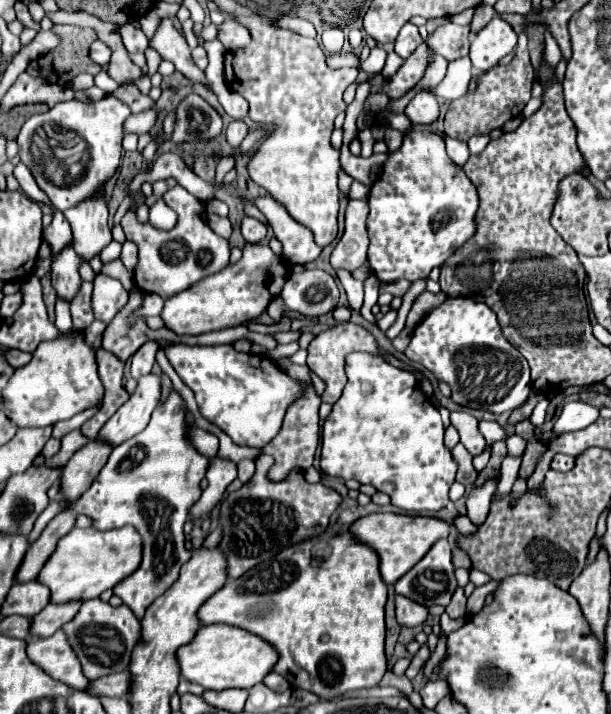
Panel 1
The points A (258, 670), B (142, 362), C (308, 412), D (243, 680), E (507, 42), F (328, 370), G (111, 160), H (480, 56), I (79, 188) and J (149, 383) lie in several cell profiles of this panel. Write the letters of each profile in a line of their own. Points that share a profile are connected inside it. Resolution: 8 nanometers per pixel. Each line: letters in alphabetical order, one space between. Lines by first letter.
A D
B
C
E H
F
G I
J

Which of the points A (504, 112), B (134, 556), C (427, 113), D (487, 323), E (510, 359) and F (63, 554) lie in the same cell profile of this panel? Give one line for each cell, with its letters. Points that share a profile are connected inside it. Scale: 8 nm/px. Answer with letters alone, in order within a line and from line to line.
A
B F
C
D E

